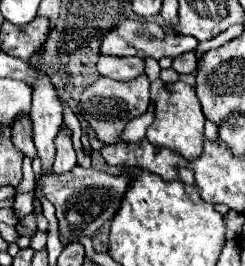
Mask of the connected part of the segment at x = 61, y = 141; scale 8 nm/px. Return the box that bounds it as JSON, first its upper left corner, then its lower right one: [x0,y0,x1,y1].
[54,124,76,174]

